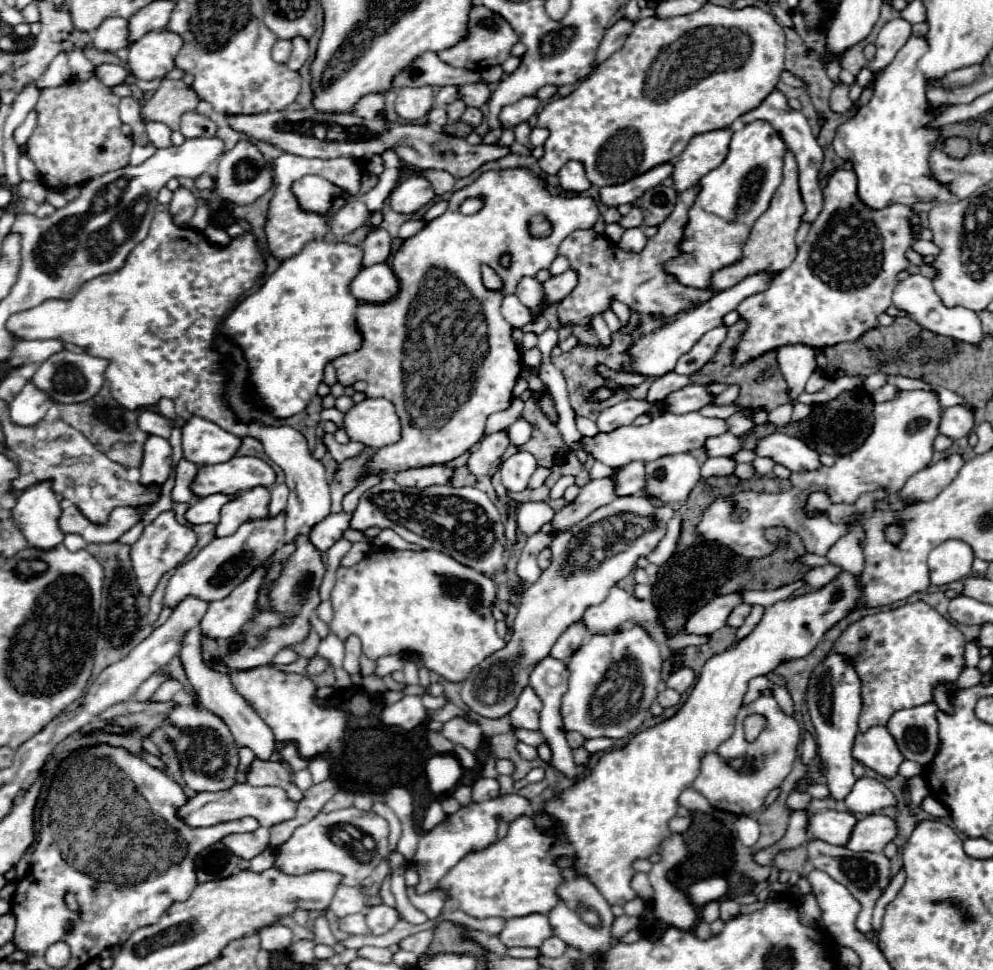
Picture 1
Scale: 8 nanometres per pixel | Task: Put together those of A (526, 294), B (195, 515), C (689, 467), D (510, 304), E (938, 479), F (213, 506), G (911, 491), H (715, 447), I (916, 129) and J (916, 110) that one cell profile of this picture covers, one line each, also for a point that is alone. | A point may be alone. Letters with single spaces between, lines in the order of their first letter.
A
B F
C
D
E G
H
I J

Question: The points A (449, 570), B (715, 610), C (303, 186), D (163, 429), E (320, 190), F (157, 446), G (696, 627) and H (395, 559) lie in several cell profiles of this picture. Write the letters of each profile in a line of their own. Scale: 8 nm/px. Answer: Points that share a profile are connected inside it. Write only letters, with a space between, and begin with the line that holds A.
A H
B G
C E
D
F

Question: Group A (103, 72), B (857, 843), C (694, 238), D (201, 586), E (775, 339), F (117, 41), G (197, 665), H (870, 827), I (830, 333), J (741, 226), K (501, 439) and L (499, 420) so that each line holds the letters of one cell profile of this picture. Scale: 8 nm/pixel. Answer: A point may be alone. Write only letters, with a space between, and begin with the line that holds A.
A
B H
C J
D
E I
F
G
K
L

